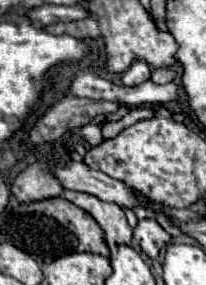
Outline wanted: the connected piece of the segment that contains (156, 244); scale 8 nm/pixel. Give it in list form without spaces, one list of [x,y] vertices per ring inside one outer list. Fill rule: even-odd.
[[[139,220],[133,228],[133,238],[149,258],[157,258],[161,248],[171,242],[171,236],[155,220]]]

